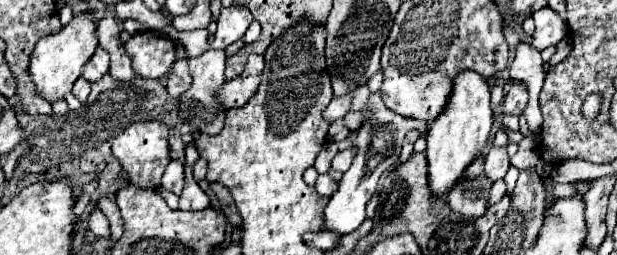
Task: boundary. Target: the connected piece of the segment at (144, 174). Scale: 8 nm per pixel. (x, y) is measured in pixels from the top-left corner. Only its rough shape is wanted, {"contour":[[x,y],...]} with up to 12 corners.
{"contour":[[134,122],[112,144],[128,182],[160,186],[168,128]]}

